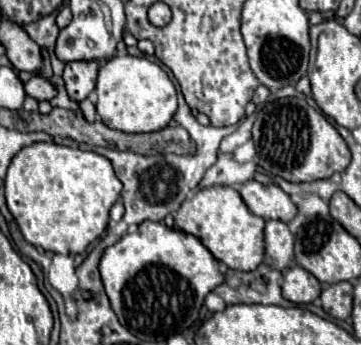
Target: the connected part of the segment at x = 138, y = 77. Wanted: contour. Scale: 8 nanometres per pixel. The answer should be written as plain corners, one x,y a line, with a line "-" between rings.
113,57
99,67
97,113
103,123
123,133
153,133
169,125
177,111
177,91
169,75
147,57

